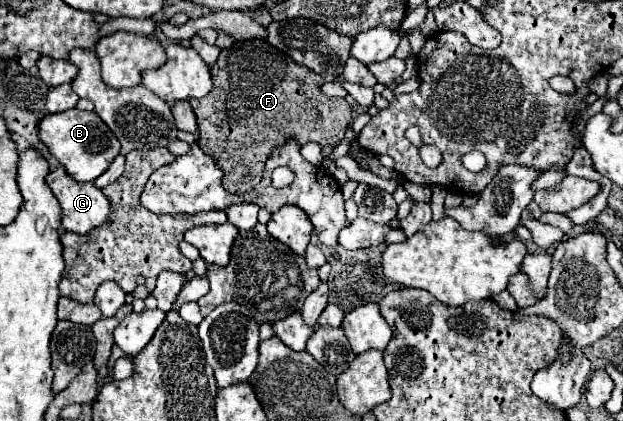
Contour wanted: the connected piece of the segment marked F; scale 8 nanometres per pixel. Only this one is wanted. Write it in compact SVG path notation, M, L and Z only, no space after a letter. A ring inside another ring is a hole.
M242 41L234 43L232 49L220 53L218 63L210 69L214 87L202 99L192 99L190 105L198 119L198 145L202 151L214 155L218 165L224 171L222 185L228 193L246 193L256 187L262 179L266 157L270 155L276 143L284 143L286 137L298 139L300 145L308 141L316 141L322 147L334 147L342 141L346 127L352 121L352 107L346 99L326 97L322 93L322 77L294 63L290 57L278 53L268 41Z

